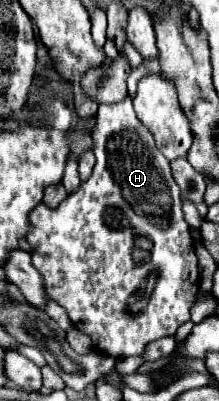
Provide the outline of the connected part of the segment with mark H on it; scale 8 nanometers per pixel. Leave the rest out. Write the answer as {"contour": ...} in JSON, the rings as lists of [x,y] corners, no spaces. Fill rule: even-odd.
{"contour":[[[130,94],[116,104],[100,104],[98,112],[96,112],[96,126],[92,130],[92,142],[94,142],[94,156],[96,156],[96,166],[92,176],[80,184],[80,188],[72,194],[68,194],[56,208],[46,206],[44,202],[38,204],[30,216],[28,216],[28,234],[26,240],[30,244],[30,256],[32,256],[32,264],[34,268],[40,272],[42,280],[44,280],[44,290],[48,294],[48,298],[56,300],[70,316],[74,328],[78,328],[80,332],[88,334],[92,338],[94,348],[98,348],[104,354],[110,354],[114,358],[124,358],[124,356],[140,356],[144,346],[148,342],[154,342],[162,336],[170,336],[178,330],[180,324],[190,320],[190,308],[196,300],[196,292],[200,286],[200,270],[198,270],[198,258],[194,254],[194,242],[190,236],[190,226],[184,220],[182,214],[182,198],[180,198],[180,188],[176,184],[176,180],[172,178],[172,170],[170,170],[170,162],[166,160],[166,156],[158,150],[154,136],[150,134],[150,130],[146,130],[146,126],[142,126],[142,122],[138,120],[134,106],[132,106],[132,98]]]}

